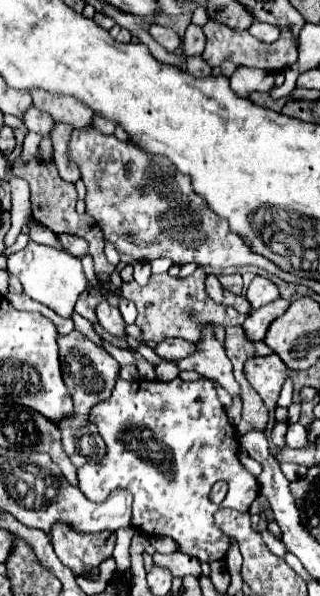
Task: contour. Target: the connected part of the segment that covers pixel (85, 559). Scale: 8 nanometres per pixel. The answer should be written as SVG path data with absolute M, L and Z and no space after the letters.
M55 524L51 532L51 544L61 562L73 570L75 576L89 578L89 570L95 570L103 560L111 558L115 534L77 534L65 524Z

